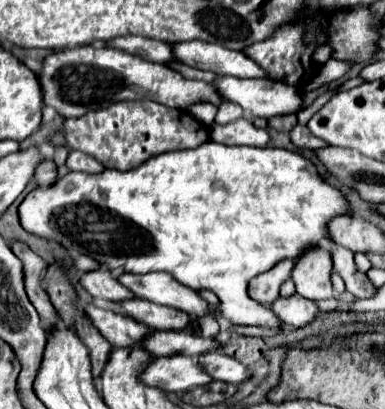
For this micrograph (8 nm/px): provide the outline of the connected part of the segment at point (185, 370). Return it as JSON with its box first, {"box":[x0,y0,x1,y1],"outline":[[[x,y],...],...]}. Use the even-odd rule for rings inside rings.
{"box":[139,355,211,393],"outline":[[[183,355],[153,357],[139,377],[141,383],[171,393],[185,393],[197,385],[205,385],[211,381],[211,377],[201,369],[197,359]]]}

